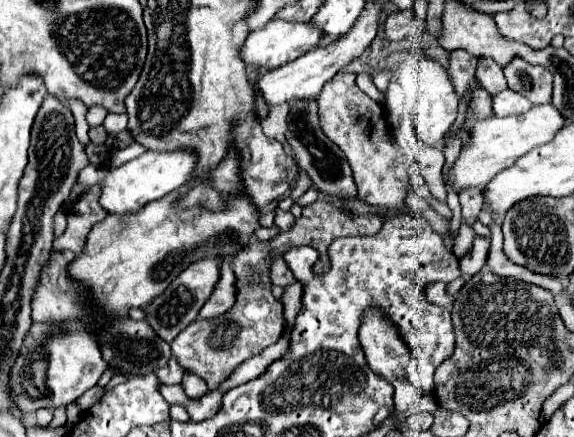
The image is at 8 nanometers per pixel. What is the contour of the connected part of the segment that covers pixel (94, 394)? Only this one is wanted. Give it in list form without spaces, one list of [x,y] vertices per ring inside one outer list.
[[[94,386],[94,388],[90,388],[86,394],[82,394],[82,398],[78,398],[76,404],[78,404],[82,410],[88,410],[90,406],[94,406],[94,404],[102,398],[102,392],[104,392],[104,388]]]

